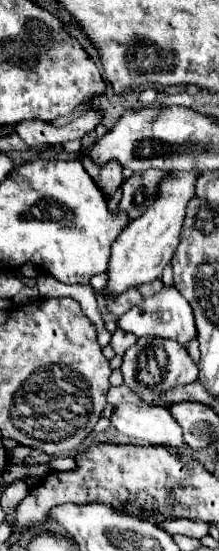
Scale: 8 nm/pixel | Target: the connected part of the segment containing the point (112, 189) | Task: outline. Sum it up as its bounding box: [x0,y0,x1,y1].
[81,157,124,199]

